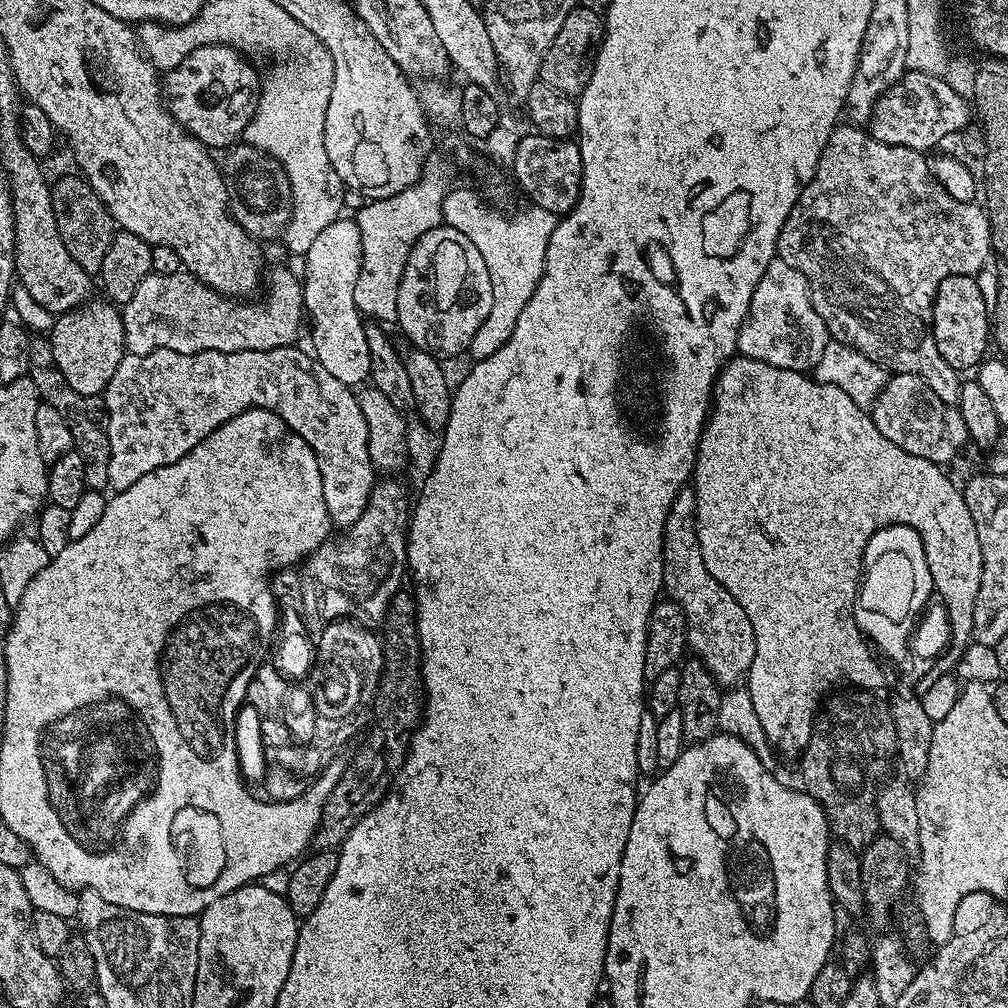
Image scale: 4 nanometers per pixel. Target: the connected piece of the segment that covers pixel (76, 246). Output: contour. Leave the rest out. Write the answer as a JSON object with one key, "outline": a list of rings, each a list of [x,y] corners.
{"outline":[[[75,175],[64,176],[51,185],[54,222],[58,222],[58,234],[62,234],[66,250],[70,250],[70,258],[74,258],[82,270],[96,274],[102,266],[102,258],[106,258],[106,250],[110,250],[110,242],[114,242],[118,225],[83,175]]]}

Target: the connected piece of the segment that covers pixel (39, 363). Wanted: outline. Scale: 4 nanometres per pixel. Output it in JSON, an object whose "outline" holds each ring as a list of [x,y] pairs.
{"outline":[[[36,334],[31,337],[29,369],[30,379],[32,378],[32,381],[30,381],[31,387],[38,390],[41,401],[54,406],[54,410],[58,410],[58,414],[62,414],[62,418],[66,418],[66,426],[70,426],[72,447],[85,460],[86,488],[88,490],[107,489],[108,475],[110,474],[110,438],[108,437],[108,411],[104,408],[103,399],[100,396],[87,396],[86,394],[78,394],[74,390],[70,390],[70,382],[66,382],[66,378],[62,378],[62,370],[56,368],[51,339],[45,338],[43,335]]]}

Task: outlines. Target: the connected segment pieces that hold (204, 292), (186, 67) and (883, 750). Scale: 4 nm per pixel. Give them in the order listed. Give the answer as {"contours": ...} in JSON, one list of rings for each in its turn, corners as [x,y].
{"contours":[[[[276,268],[272,273],[267,273],[266,288],[268,284],[268,304],[248,304],[252,302],[237,302],[231,296],[223,296],[220,292],[214,291],[208,284],[203,284],[197,276],[193,276],[187,270],[181,270],[178,274],[166,274],[165,276],[157,276],[155,274],[147,276],[142,282],[142,286],[138,286],[138,291],[134,294],[134,298],[130,298],[130,302],[126,302],[122,306],[122,315],[124,317],[124,346],[131,355],[141,356],[142,354],[150,354],[159,348],[166,350],[178,350],[178,354],[194,354],[195,352],[269,352],[275,348],[290,348],[297,343],[296,335],[300,332],[300,323],[305,323],[306,311],[304,309],[303,300],[303,283],[299,275],[296,276],[288,268]]],[[[206,45],[195,48],[163,77],[162,91],[172,117],[185,132],[202,141],[205,148],[227,150],[243,137],[250,118],[256,112],[256,98],[262,87],[261,73],[256,73],[251,62],[247,55],[235,48]]],[[[840,690],[837,696],[829,695],[821,703],[816,720],[812,723],[810,742],[806,742],[804,753],[798,757],[800,776],[804,779],[803,791],[813,796],[820,804],[820,809],[828,817],[828,823],[843,843],[851,848],[863,850],[881,835],[879,812],[876,809],[878,789],[884,784],[887,773],[897,759],[896,730],[894,718],[888,704],[880,701],[879,695],[868,690]]]]}

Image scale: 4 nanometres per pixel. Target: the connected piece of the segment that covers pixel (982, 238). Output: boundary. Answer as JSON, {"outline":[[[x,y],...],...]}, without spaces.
{"outline":[[[851,122],[841,123],[830,134],[826,146],[822,150],[822,158],[818,162],[818,170],[814,174],[812,181],[800,191],[798,202],[794,210],[786,218],[782,226],[782,234],[778,238],[776,247],[779,259],[790,262],[794,270],[806,278],[810,286],[810,298],[814,302],[814,310],[818,310],[818,318],[826,322],[828,335],[835,343],[845,344],[870,358],[875,364],[884,365],[889,373],[909,372],[918,378],[922,378],[942,398],[942,402],[953,406],[958,402],[960,394],[960,385],[962,376],[957,369],[950,366],[938,354],[938,342],[934,342],[932,333],[932,307],[938,286],[946,278],[951,276],[976,276],[976,274],[986,268],[992,256],[992,231],[988,221],[987,211],[976,202],[958,202],[946,191],[936,180],[932,173],[932,166],[929,157],[923,152],[915,152],[906,146],[890,146],[886,142],[878,142],[863,127],[857,126]]]}

